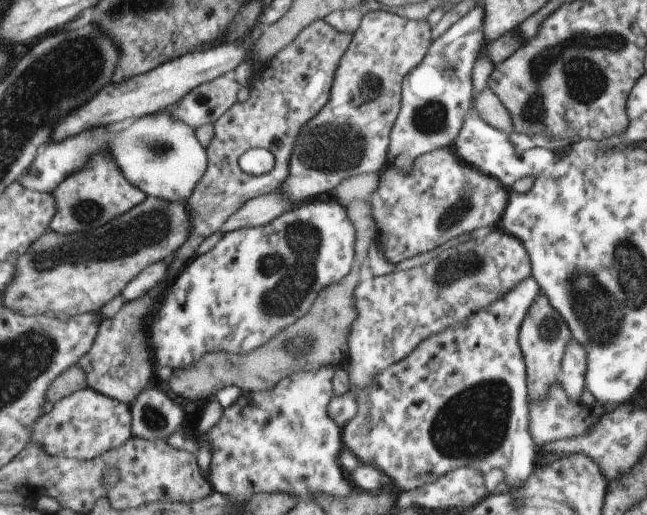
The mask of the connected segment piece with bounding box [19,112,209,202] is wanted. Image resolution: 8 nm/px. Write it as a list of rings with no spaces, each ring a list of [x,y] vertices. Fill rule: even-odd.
[[[170,112],[158,118],[149,118],[149,116],[140,118],[132,125],[118,132],[109,132],[107,128],[100,127],[95,130],[87,129],[75,137],[67,137],[64,141],[58,143],[49,142],[49,145],[43,145],[40,148],[36,160],[33,161],[30,169],[24,172],[19,182],[26,189],[50,194],[55,187],[58,187],[58,184],[64,183],[67,177],[80,171],[88,163],[90,156],[99,151],[111,153],[116,158],[121,170],[126,174],[126,177],[134,185],[141,187],[141,190],[144,190],[149,197],[169,202],[187,201],[190,199],[192,194],[196,192],[200,180],[207,172],[209,164],[208,149],[196,135],[196,130],[182,121],[175,121],[172,117],[172,112]]]

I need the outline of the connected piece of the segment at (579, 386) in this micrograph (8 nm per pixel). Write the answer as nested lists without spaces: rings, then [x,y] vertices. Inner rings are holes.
[[[571,338],[564,350],[563,368],[557,380],[564,388],[570,401],[577,402],[583,390],[584,374],[586,373],[585,349]]]

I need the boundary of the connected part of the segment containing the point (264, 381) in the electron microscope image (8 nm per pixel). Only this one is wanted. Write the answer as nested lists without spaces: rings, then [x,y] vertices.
[[[371,198],[357,199],[348,203],[349,214],[353,214],[353,222],[357,222],[357,234],[361,234],[361,238],[357,238],[357,262],[353,262],[353,274],[347,274],[341,281],[326,287],[325,294],[317,293],[307,316],[277,333],[276,337],[270,338],[259,348],[238,355],[227,351],[205,353],[195,365],[173,371],[169,379],[172,391],[191,400],[211,400],[215,392],[225,386],[237,386],[242,392],[273,388],[282,379],[281,376],[289,374],[289,368],[316,371],[325,365],[333,368],[349,366],[349,350],[346,349],[348,326],[352,325],[356,318],[352,292],[359,284],[359,265],[373,246],[377,232],[370,200]]]

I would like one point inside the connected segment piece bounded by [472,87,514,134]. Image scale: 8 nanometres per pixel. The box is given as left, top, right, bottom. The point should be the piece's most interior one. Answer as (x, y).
(488, 107)

